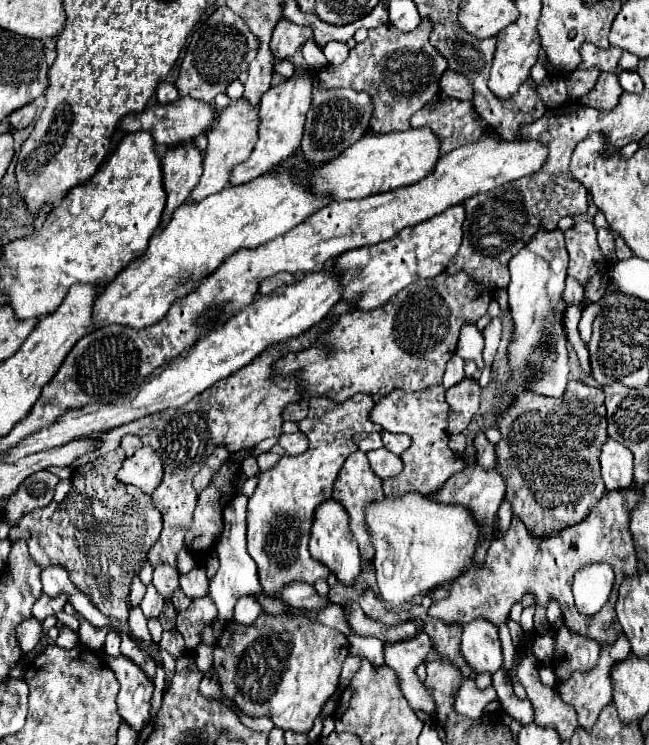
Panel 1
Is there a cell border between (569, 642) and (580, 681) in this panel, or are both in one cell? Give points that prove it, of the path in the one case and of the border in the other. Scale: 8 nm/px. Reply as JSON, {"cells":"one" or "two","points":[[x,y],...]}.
{"cells":"two","points":[[557,685],[563,685],[569,680],[571,674],[574,674],[576,671],[591,670],[596,664],[596,659],[599,659],[601,646]]}

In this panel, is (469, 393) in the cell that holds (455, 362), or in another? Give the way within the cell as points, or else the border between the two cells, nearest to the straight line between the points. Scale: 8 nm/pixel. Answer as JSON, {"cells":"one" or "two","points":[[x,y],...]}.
{"cells":"two","points":[[446,389],[448,389],[448,387],[455,386],[455,384],[458,384],[459,382],[461,382],[461,380],[463,380],[463,378],[466,377]]}

